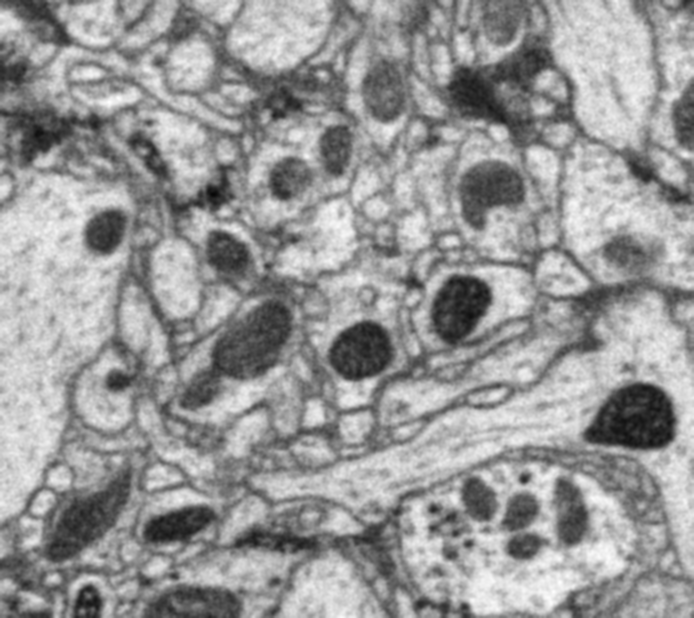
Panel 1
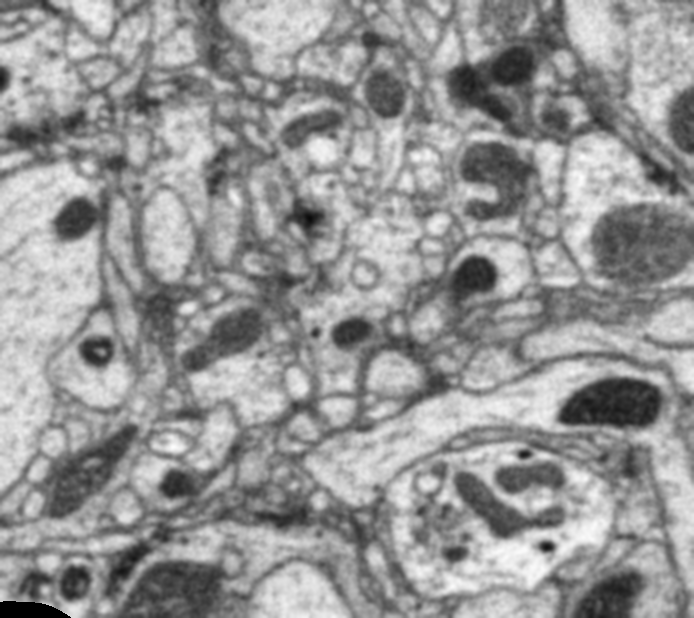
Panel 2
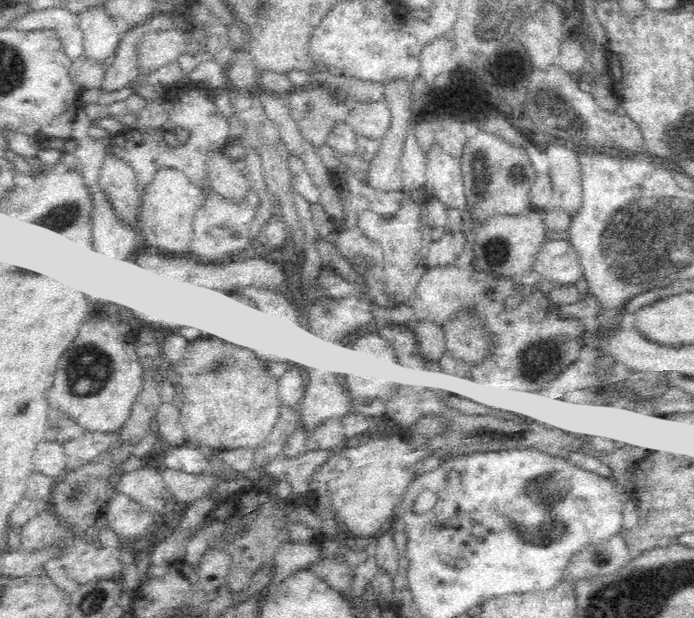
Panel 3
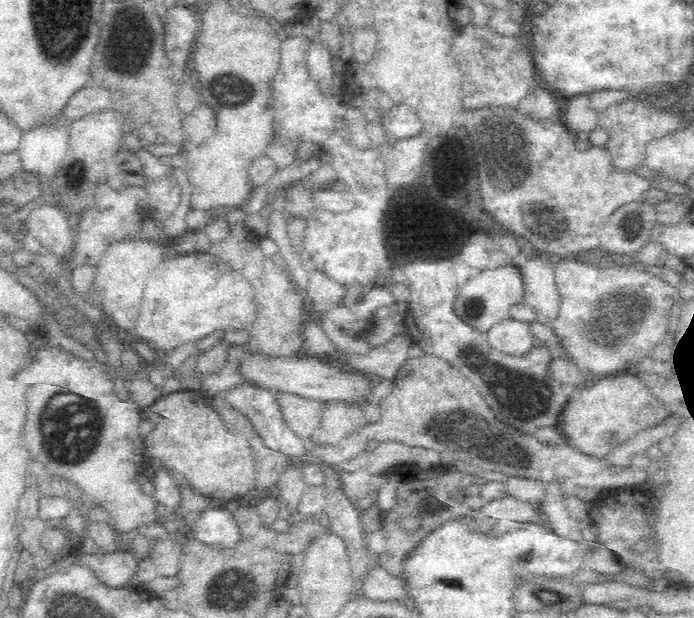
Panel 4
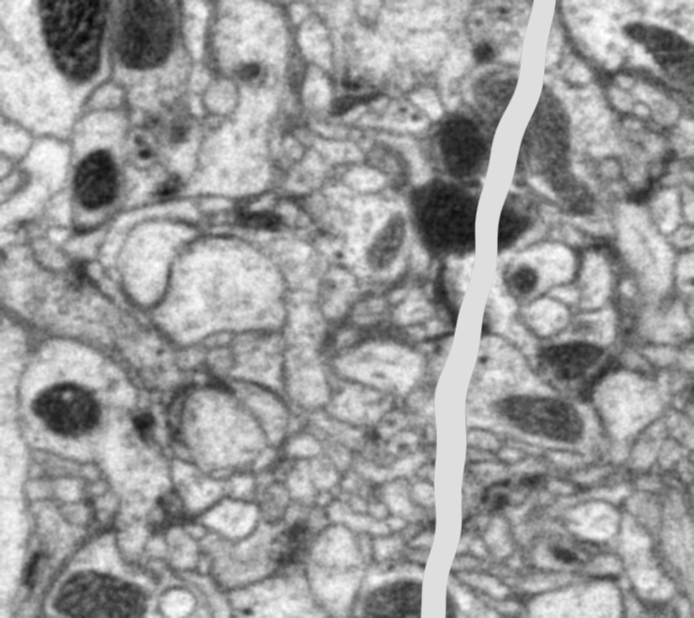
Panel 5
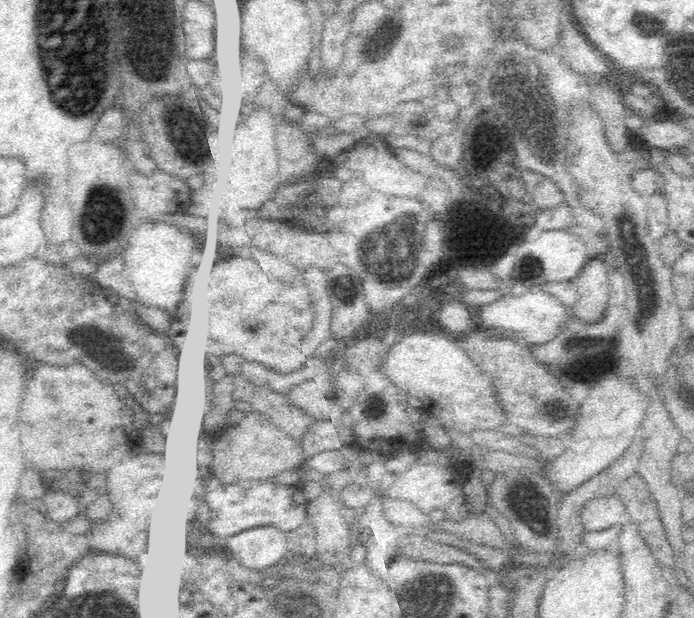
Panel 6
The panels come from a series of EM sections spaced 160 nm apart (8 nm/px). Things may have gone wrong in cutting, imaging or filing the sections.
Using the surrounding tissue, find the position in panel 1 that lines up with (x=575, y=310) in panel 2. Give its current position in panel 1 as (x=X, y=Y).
(x=580, y=329)

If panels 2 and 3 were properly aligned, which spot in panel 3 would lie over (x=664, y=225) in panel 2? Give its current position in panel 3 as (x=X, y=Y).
(x=669, y=212)

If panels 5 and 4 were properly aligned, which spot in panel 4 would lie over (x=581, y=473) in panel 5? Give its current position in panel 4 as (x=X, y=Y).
(x=529, y=502)

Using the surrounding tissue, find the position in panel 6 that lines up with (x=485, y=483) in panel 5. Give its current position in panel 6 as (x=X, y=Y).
(x=481, y=471)

